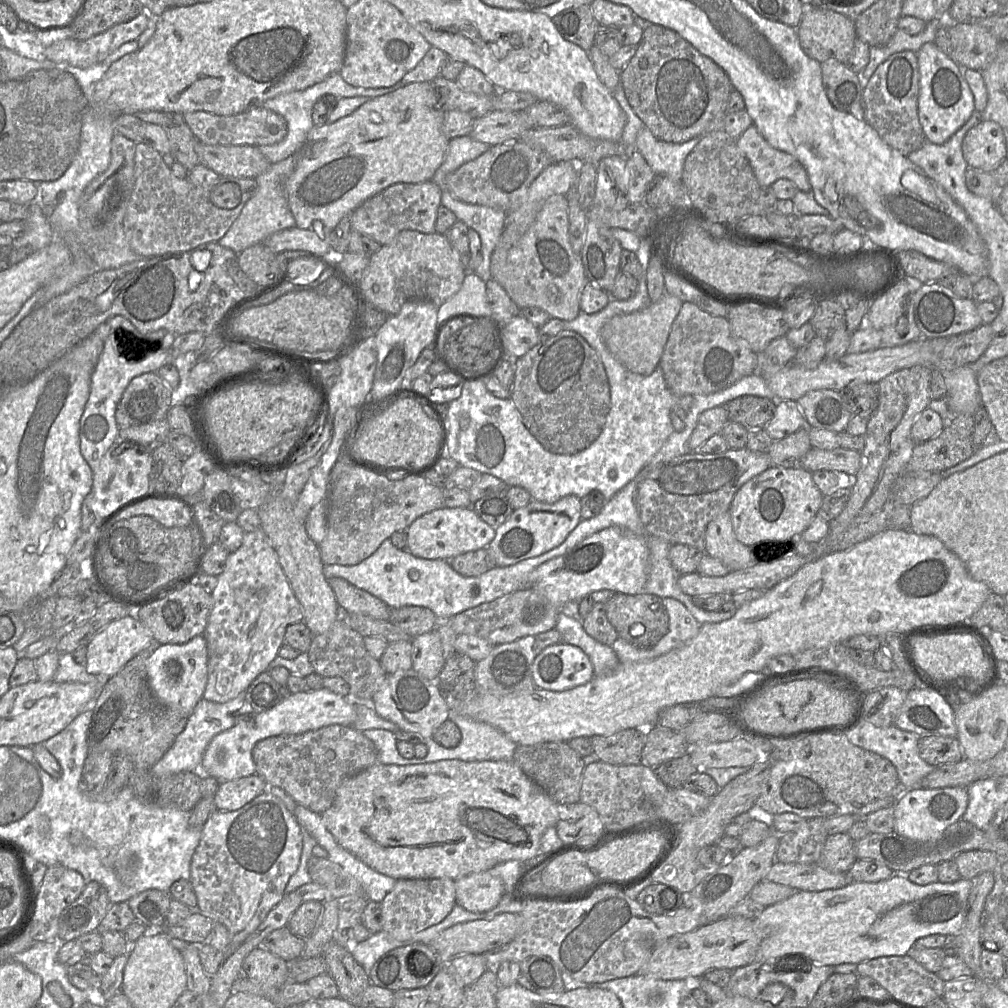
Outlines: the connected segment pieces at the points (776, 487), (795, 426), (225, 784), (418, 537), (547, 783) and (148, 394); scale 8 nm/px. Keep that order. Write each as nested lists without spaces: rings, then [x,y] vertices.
[[[771,466],[748,480],[735,494],[729,509],[732,528],[738,541],[752,549],[765,546],[775,553],[768,541],[794,540],[819,512],[823,495],[812,480],[812,472],[802,467]]]
[[[777,400],[773,418],[765,430],[773,441],[781,440],[805,426],[804,416],[796,401]]]
[[[257,774],[220,782],[214,794],[215,807],[221,812],[239,810],[268,788],[266,781]]]
[[[442,507],[417,518],[407,529],[407,551],[424,559],[449,561],[466,552],[488,548],[496,529],[484,522],[472,507]]]
[[[547,741],[534,745],[517,745],[512,760],[541,790],[557,803],[570,804],[580,800],[585,764],[583,757],[568,742]]]
[[[156,372],[134,377],[117,405],[115,419],[120,428],[152,423],[164,419],[176,401],[171,389]]]

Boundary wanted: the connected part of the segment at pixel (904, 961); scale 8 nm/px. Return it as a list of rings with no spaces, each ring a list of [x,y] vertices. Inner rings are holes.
[[[908,954],[878,957],[860,962],[857,964],[856,973],[858,976],[870,976],[875,979],[890,993],[890,998],[911,1004],[927,1005],[930,1001],[943,997],[945,981],[937,973],[928,971]]]

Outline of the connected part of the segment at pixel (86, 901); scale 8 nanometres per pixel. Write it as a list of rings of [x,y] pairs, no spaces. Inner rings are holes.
[[[96,881],[86,883],[81,895],[66,907],[58,921],[59,943],[97,931],[112,905],[106,889]]]

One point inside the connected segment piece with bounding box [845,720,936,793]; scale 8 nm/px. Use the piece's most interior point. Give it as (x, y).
(900, 747)

